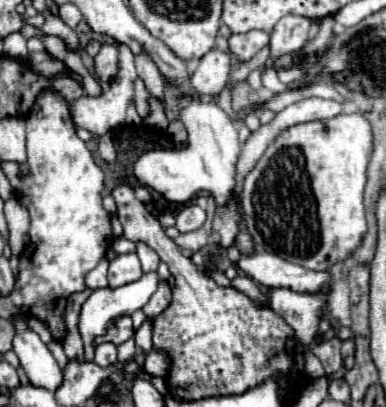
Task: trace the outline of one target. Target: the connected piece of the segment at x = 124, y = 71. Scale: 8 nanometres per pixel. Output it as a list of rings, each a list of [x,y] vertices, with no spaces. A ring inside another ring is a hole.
[[[115,43],[119,49],[119,75],[113,79],[111,89],[107,93],[101,93],[99,97],[89,97],[83,95],[81,99],[73,101],[71,105],[71,115],[75,119],[77,127],[83,127],[87,131],[91,131],[95,137],[101,137],[105,133],[109,133],[111,129],[119,127],[125,123],[125,111],[133,101],[133,93],[135,93],[135,83],[137,81],[137,71],[135,71],[135,55],[131,53],[131,49],[123,43]]]

